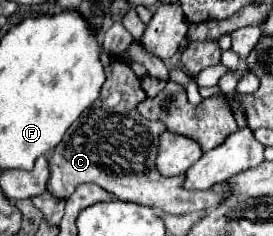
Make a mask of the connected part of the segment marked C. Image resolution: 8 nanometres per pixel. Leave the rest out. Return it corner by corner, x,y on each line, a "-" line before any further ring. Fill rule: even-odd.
101,57
101,61
107,73
103,93
95,101
95,107
87,109
67,129
59,147
53,149
53,167
51,167
51,179
47,183
47,191
51,195
67,199
79,185
97,183
117,199
151,205
155,209
173,215
211,209
223,203
229,195
225,183
217,183
209,189
195,191
183,187
185,175
163,177
159,173
157,151
159,151
159,137
165,131
165,127
159,121
143,119
135,111
137,103
141,103
147,97
145,91
141,89
141,79
133,73
133,69
127,63
119,59

